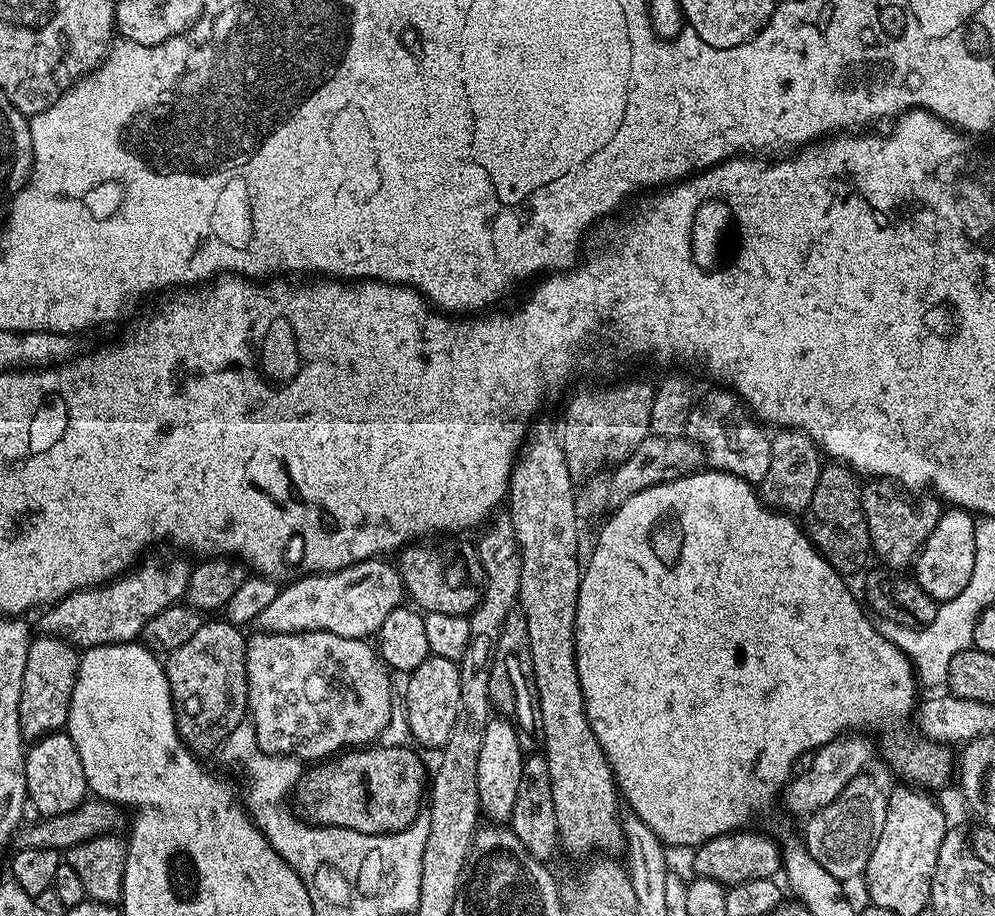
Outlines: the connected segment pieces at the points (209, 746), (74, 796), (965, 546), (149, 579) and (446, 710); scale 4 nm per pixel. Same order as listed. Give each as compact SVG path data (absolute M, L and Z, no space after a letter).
M208 618L178 650L167 653L164 673L170 682L176 729L191 752L223 749L230 730L249 715L246 650L248 642L237 625L226 618Z
M67 731L52 732L35 741L27 749L24 769L28 798L38 806L41 817L66 814L85 803L89 795L86 774L82 770L82 758L78 758L78 750Z
M945 507L930 538L921 546L914 561L914 579L930 598L943 602L962 594L963 588L970 583L970 574L974 574L974 530L977 517L965 508Z
M147 556L143 557L144 565L142 560L139 566L109 580L107 584L81 588L79 592L71 592L69 596L45 607L39 613L39 631L49 636L59 636L80 650L103 644L133 643L154 614L162 614L162 610L184 600L193 570L193 565L187 564L180 556Z
M429 654L426 662L422 662L422 666L407 673L406 680L408 685L404 688L402 711L408 722L411 739L417 740L415 743L421 749L443 749L445 742L450 738L450 730L454 730L454 722L458 718L458 702L462 702L459 663Z

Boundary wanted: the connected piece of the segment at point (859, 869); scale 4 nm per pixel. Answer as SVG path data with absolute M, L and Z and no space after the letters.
M868 774L858 775L848 783L846 790L842 790L842 794L838 794L838 798L834 798L834 802L807 817L802 843L826 874L834 874L834 878L842 882L849 882L855 876L856 879L863 877L870 854L874 854L874 846L878 846L878 838L882 838L887 805L885 789L880 789Z

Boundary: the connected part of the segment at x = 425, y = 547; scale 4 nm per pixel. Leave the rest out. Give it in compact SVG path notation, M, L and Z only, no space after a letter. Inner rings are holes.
M468 538L413 542L399 553L398 567L411 603L425 613L441 612L468 616L480 605L484 567L473 541L471 544ZM436 542L437 544L432 544Z

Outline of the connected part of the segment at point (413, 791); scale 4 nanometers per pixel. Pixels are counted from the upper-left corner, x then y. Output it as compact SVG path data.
M366 746L317 763L298 781L299 811L311 823L326 828L349 828L375 836L401 832L421 815L426 800L424 764L419 754L412 746Z

